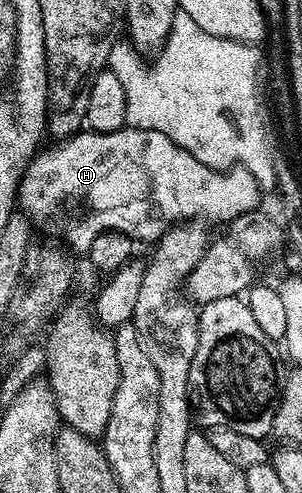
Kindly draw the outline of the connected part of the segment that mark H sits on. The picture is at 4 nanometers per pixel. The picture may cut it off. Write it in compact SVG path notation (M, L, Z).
M124 128L108 134L80 132L55 144L52 150L40 149L37 158L43 161L43 171L32 182L27 176L19 182L18 209L26 215L32 227L43 226L45 233L56 234L60 238L56 239L65 244L68 251L76 250L80 256L86 255L97 236L110 230L128 234L139 242L156 242L167 229L183 221L229 224L239 215L254 213L261 194L261 187L248 170L235 167L217 171L200 166L195 157L189 156L156 130Z

